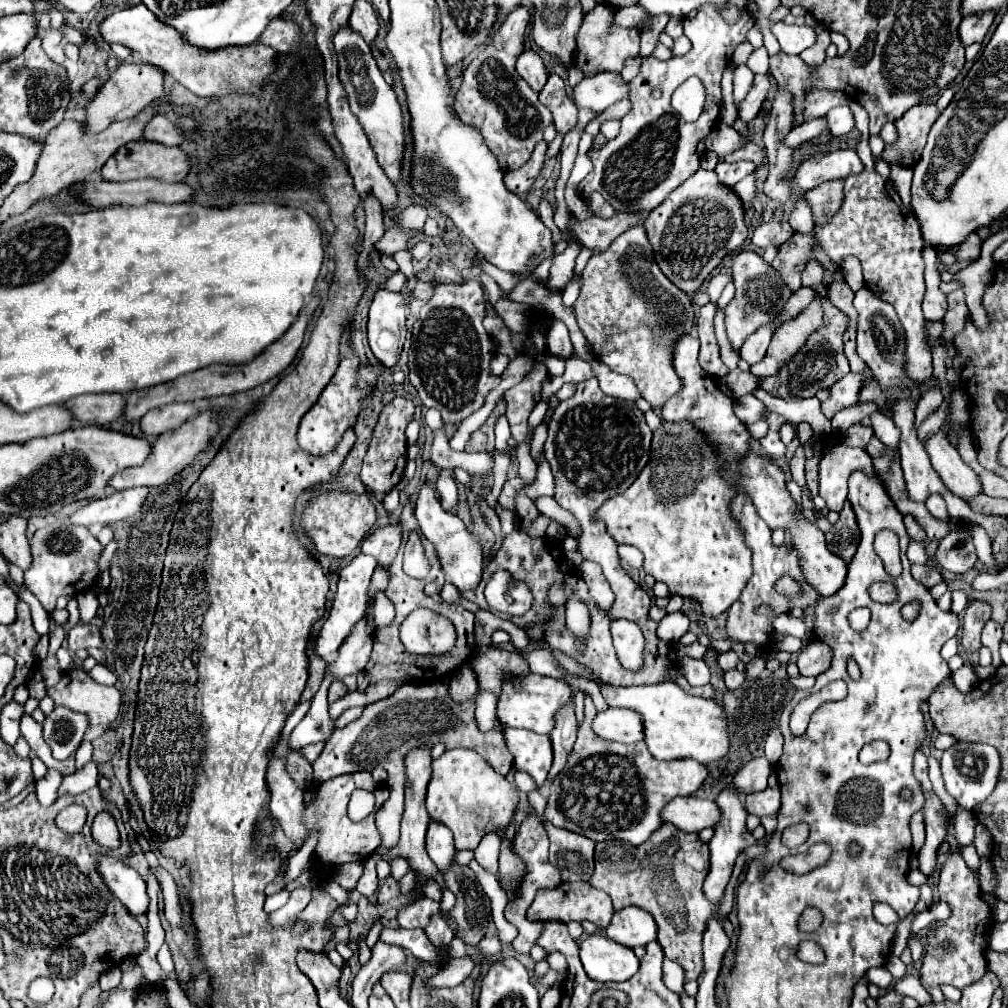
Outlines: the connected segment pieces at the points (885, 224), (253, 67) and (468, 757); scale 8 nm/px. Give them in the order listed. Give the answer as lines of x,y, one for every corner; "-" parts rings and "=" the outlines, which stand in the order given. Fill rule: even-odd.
851,101
849,107
855,117
855,127
861,133
855,151
859,153
859,159
863,159
863,173
859,173
859,177
847,177
843,205
827,223
815,225
813,235
793,233
779,247
779,255
775,257
773,267
787,281
787,285
793,291
797,291
801,287
801,271
805,269
807,261
813,257
815,245
821,247
823,253
829,255
829,259
837,265
841,265
845,257
857,257
863,267
865,283
871,287
875,297
891,303
897,309
897,315
903,323
903,329
907,333
907,353
905,353
907,375
917,381
925,381
933,375
933,367
931,367
931,351
927,345
927,335
923,329
925,319
921,313
921,301
925,293
925,283
923,283
925,265
921,257
923,239
921,239
919,223
903,205
893,183
885,181
875,171
875,159
869,147
867,111
855,101
=
143,3
117,11
99,23
99,33
103,41
121,43
131,49
135,61
157,67
161,73
175,77
183,87
199,97
225,97
233,91
257,95
265,83
265,75
275,69
275,51
261,43
247,47
227,47
219,51
201,51
183,41
175,29
163,25
=
449,749
433,761
433,777
427,789
427,811
431,819
449,827
455,835
455,847
475,849
481,837
491,831
503,831
513,819
517,807
517,789
495,773
483,757
471,749

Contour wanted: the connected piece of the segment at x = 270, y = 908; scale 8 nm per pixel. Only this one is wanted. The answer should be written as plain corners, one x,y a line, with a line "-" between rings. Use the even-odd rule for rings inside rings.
283,889
281,893
275,893
275,895
271,895
271,897
267,897
267,901
265,901
265,911
267,911
267,913
277,911
279,907
283,907
283,905
287,903
289,897
291,897
291,893
289,893
287,889

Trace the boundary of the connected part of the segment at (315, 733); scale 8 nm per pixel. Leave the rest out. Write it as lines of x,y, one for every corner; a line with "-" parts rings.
325,679
325,685
321,685
319,691
315,693
315,697
311,701
311,709
307,711
305,719
295,727
295,731
287,739
289,749
297,751
309,743
325,741
329,737
329,733
333,731
335,725
327,713
327,689
329,689
329,685
331,685
331,681

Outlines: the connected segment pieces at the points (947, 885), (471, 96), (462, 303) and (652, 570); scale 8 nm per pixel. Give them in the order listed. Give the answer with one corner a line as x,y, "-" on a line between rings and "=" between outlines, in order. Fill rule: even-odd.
959,851
949,853
949,857
945,859
937,889
939,889
939,901
949,903
953,913
941,927
929,931
929,943
925,947
919,979
925,989
941,987
941,985
953,985
957,989
963,989
965,985
971,985
973,981
979,981
985,975
985,967
987,967
985,949
993,923
991,909
981,899
977,875
965,865
=
519,5
505,23
493,33
489,45
471,59
463,71
463,83
455,95
455,109
469,125
477,125
487,147
497,155
503,171
519,169
529,161
535,145
543,139
543,129
553,123
551,111
539,101
537,93
517,75
515,61
525,49
525,31
531,21
531,9
=
465,281
461,285
437,285
435,295
423,305
419,319
413,325
411,349
409,349
409,381
417,389
425,407
437,407
445,423
461,423
475,409
485,403
487,393
495,387
495,377
489,373
489,363
495,355
491,335
483,327
485,295
477,281
=
663,421
661,427
659,427
659,429
655,431
655,435
653,435
651,459
649,459
649,463
645,465
645,469
641,471
641,475
635,479
635,483
633,483
625,493
611,497
611,499
605,501
603,507
599,509
601,519
607,523
607,531
611,533
611,537
615,537
617,543
635,545
637,549
643,551
643,555
645,555
645,565
643,565
645,573
647,573
647,575
653,575
657,581
663,581
663,583
669,587
671,595
679,593
681,597
697,599
697,601
701,603
703,613
705,613
707,617
717,617
717,615
721,615
723,611
727,611
727,609
735,603
735,599
739,597
739,593
743,591
745,583
749,581
749,577
752,575
752,553
745,543
743,543
743,533
741,533
739,525
729,517
729,485
727,485
727,481
723,481
723,479
715,473
715,465
713,465
715,461
717,461
715,449
711,449
711,445
703,439
703,435
701,435
691,423
679,425
679,423
667,423
667,421

